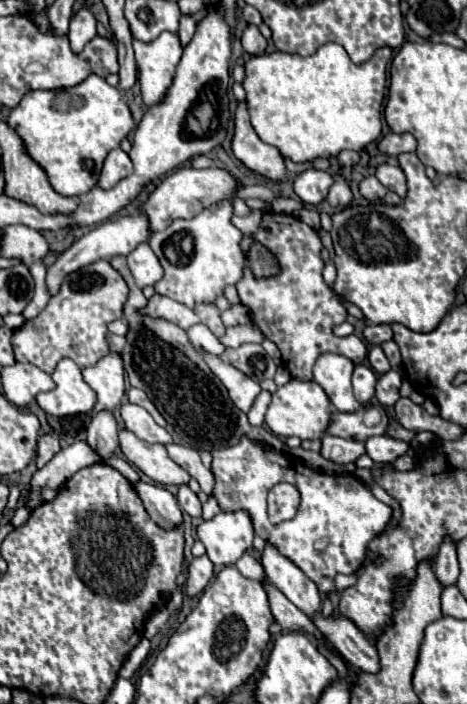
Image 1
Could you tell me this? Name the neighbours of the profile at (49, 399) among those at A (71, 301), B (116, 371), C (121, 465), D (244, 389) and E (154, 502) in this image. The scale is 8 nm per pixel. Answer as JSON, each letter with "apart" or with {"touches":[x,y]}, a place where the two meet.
{"A":{"touches":[68,358]},"B":{"touches":[90,388]},"C":"apart","D":"apart","E":"apart"}

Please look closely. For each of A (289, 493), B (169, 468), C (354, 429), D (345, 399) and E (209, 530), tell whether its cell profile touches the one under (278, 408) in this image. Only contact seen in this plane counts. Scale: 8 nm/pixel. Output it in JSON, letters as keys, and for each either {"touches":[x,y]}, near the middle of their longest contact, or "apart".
{"A":"apart","B":"apart","C":{"touches":[330,421]},"D":{"touches":[324,392]},"E":"apart"}

